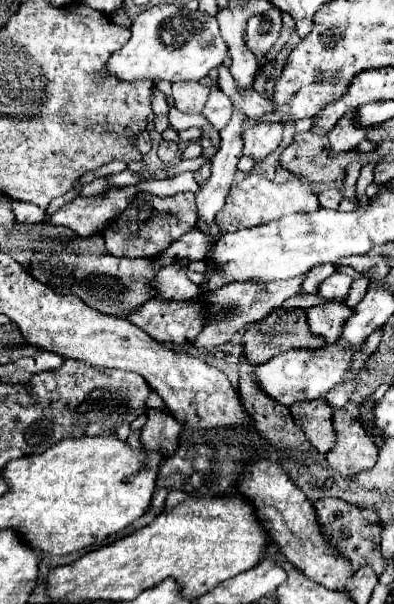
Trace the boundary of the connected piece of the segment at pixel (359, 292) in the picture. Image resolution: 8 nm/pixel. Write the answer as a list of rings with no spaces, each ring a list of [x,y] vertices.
[[[355,280],[355,282],[353,282],[353,286],[351,286],[351,294],[349,294],[349,298],[345,300],[345,304],[347,304],[351,310],[353,310],[353,308],[357,306],[357,302],[365,296],[367,284],[369,284],[369,282],[365,282],[365,280]]]

